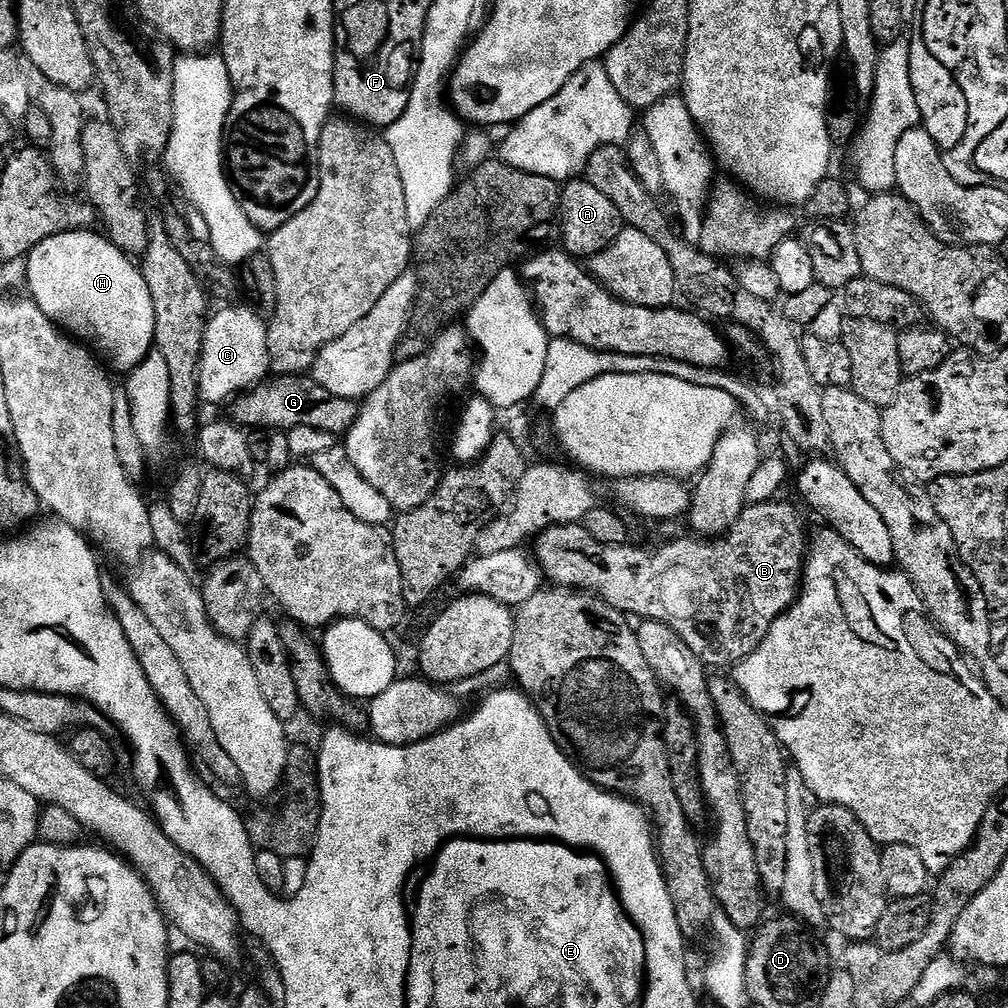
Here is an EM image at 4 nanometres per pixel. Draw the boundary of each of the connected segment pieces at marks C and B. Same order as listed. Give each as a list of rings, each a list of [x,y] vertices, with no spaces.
[[[242,305],[242,306],[236,306],[234,308],[228,308],[232,306],[226,306],[223,308],[226,308],[218,313],[216,311],[209,317],[209,321],[207,324],[207,328],[204,331],[203,336],[203,354],[202,358],[200,359],[199,364],[199,392],[200,392],[200,399],[203,403],[210,404],[220,404],[225,401],[227,403],[230,399],[233,399],[234,397],[238,396],[240,393],[249,391],[250,389],[253,389],[255,386],[257,386],[260,383],[263,383],[264,380],[266,380],[269,377],[269,374],[271,373],[271,368],[269,366],[270,364],[270,352],[269,352],[269,332],[268,332],[268,325],[267,321],[257,315],[255,312],[255,309],[252,309],[251,307]]]
[[[777,498],[761,504],[748,504],[743,514],[734,522],[732,529],[725,532],[722,538],[697,538],[692,534],[687,535],[682,537],[681,540],[672,540],[669,544],[660,544],[657,548],[632,548],[631,543],[606,546],[602,542],[590,538],[590,534],[585,530],[583,523],[553,524],[551,528],[535,537],[534,560],[535,563],[540,565],[545,581],[551,582],[555,587],[578,588],[581,592],[590,592],[593,596],[601,596],[607,604],[614,606],[614,610],[624,613],[629,618],[662,622],[662,626],[670,626],[670,630],[674,630],[674,634],[678,634],[678,638],[682,638],[682,642],[686,642],[686,646],[690,646],[690,650],[694,650],[694,654],[698,654],[700,660],[709,669],[728,670],[742,663],[750,654],[754,654],[754,650],[758,650],[762,638],[766,638],[770,626],[774,626],[774,622],[780,615],[787,612],[796,603],[796,597],[802,583],[804,561],[810,547],[810,532],[809,529],[804,529],[804,520],[800,517],[799,510],[794,505],[787,504],[784,498]]]

